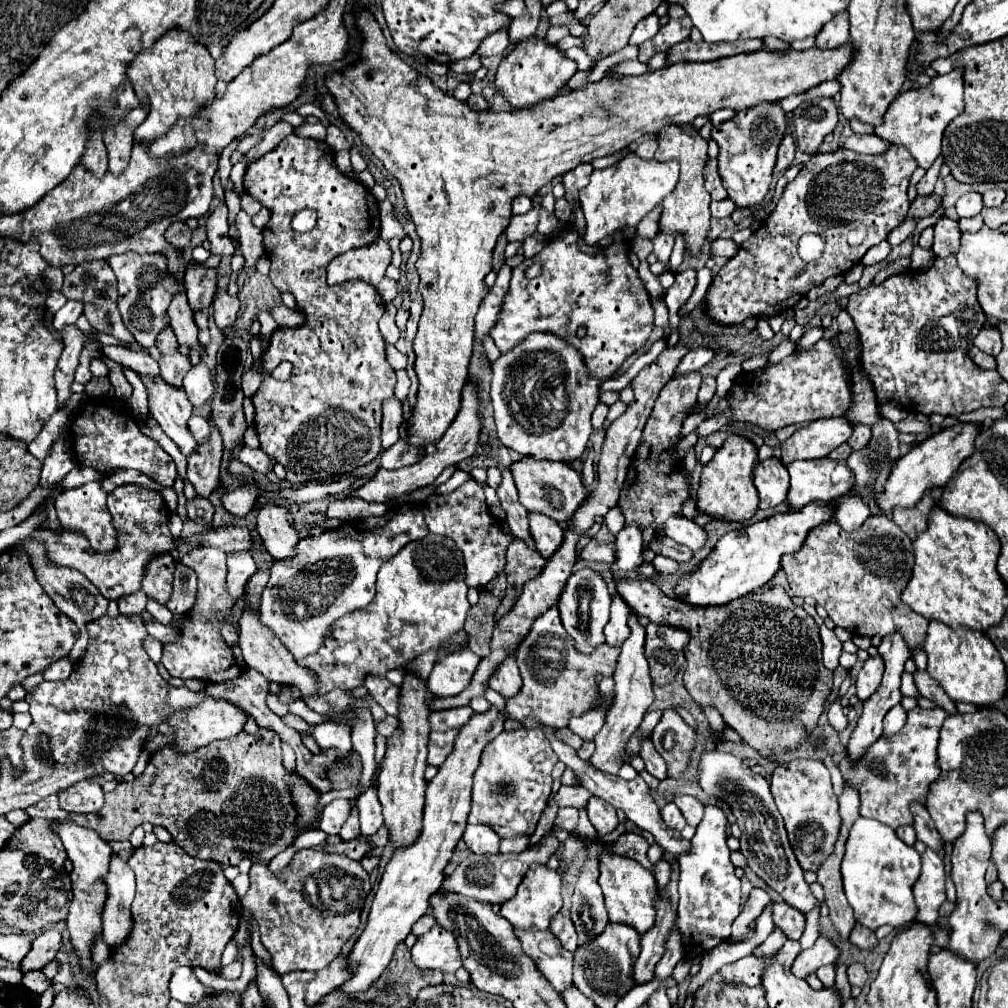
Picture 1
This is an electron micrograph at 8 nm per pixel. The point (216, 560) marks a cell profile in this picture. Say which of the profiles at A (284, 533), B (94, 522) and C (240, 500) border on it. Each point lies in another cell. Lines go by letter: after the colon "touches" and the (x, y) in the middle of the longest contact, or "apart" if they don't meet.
A: apart
B: apart
C: apart

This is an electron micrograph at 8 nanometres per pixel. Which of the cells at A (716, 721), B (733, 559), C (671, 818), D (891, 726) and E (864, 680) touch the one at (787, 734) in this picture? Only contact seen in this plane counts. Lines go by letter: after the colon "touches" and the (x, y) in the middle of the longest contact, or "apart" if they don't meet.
A: touches (717, 711)
B: touches (716, 605)
C: apart
D: apart
E: apart

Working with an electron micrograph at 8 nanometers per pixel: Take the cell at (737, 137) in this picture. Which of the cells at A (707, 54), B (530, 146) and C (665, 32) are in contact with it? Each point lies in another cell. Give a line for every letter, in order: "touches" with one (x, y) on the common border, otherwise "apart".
A: apart
B: touches (755, 105)
C: apart

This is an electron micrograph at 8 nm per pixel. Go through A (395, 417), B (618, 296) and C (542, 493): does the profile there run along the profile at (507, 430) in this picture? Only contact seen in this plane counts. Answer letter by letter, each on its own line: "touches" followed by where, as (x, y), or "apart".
A: apart
B: touches (565, 341)
C: touches (545, 458)

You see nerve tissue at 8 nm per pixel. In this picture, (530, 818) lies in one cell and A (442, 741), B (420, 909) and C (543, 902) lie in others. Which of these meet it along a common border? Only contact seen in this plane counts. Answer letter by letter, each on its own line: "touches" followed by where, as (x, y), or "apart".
A: apart
B: touches (475, 772)
C: apart

